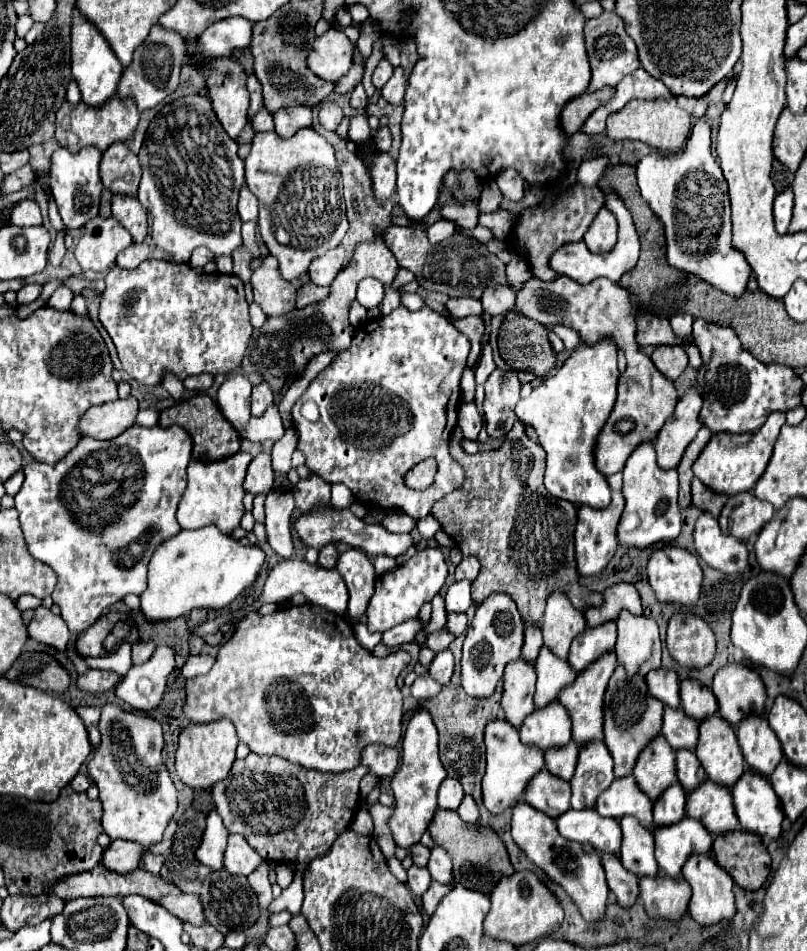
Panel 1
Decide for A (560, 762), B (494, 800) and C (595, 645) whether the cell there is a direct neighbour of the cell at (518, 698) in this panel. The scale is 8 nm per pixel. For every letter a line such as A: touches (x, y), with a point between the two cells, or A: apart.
A: apart
B: touches (509, 723)
C: apart

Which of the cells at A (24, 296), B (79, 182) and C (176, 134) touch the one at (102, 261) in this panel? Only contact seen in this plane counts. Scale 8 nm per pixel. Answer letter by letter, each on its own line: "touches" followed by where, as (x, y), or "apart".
A: apart
B: touches (88, 221)
C: touches (120, 253)

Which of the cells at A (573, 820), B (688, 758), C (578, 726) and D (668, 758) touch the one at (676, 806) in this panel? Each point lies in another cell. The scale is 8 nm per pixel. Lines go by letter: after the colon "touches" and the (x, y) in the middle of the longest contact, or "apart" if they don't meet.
A: apart
B: touches (681, 786)
C: apart
D: touches (665, 792)

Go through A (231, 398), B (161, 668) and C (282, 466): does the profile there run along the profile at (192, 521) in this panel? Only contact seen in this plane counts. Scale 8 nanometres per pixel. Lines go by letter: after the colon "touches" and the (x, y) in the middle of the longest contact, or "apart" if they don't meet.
A: apart
B: apart
C: apart

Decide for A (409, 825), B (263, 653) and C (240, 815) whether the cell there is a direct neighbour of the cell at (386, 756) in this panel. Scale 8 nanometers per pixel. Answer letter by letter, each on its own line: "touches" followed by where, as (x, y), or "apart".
A: touches (397, 766)
B: touches (374, 743)
C: touches (365, 767)

